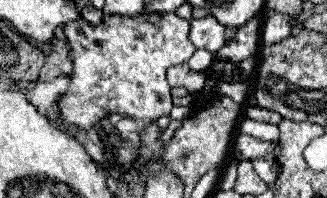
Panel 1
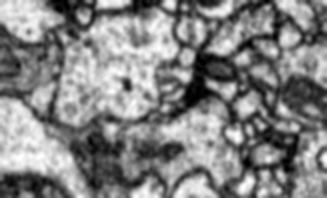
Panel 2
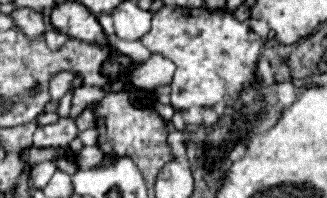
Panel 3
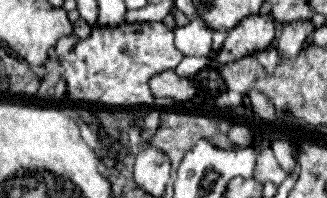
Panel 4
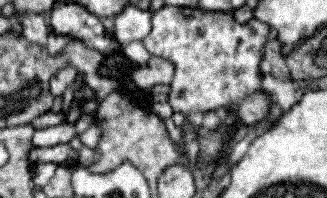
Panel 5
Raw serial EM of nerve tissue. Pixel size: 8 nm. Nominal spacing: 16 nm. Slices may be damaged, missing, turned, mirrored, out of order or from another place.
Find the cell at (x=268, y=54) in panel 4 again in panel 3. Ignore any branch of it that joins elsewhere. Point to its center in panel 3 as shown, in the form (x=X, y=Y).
(x=54, y=40)

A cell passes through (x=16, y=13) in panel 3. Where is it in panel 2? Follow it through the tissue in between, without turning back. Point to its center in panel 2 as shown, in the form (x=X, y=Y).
(x=289, y=35)

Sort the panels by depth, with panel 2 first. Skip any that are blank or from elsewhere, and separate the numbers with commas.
2, 1, 5, 4, 3

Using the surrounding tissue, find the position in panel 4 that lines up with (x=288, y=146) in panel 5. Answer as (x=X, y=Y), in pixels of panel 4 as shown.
(x=40, y=124)

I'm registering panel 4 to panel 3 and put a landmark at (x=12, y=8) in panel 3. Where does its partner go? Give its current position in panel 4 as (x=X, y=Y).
(x=313, y=18)

